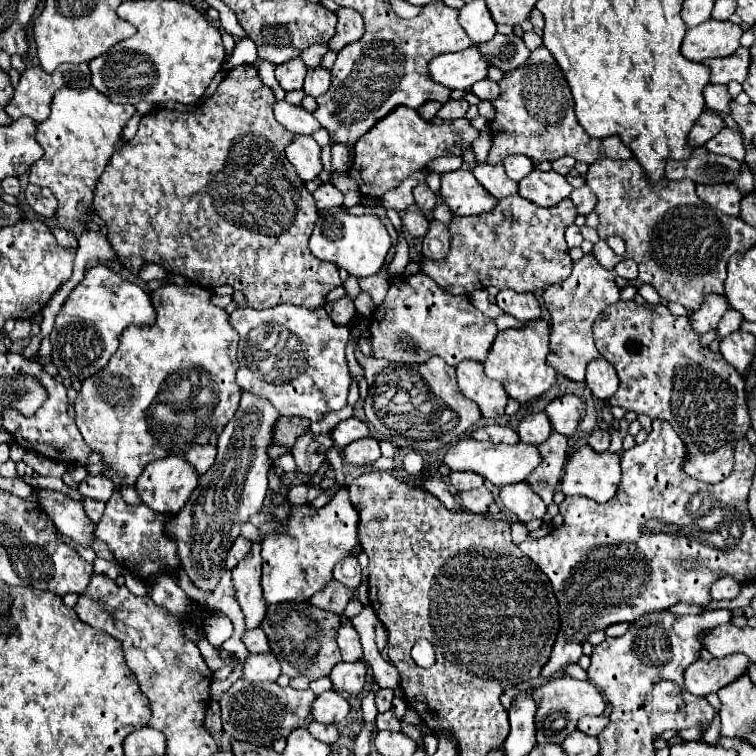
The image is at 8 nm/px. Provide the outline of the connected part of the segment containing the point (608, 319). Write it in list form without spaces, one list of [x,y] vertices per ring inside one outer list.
[[[623,302],[605,308],[593,324],[595,346],[599,354],[611,362],[619,376],[619,390],[609,400],[611,406],[621,406],[635,414],[647,414],[651,418],[665,418],[681,434],[687,444],[689,458],[685,472],[707,484],[721,482],[733,470],[733,442],[741,440],[749,430],[749,412],[745,402],[745,378],[723,360],[721,354],[713,354],[699,344],[699,336],[693,334],[687,316],[673,316],[663,304],[635,304]]]

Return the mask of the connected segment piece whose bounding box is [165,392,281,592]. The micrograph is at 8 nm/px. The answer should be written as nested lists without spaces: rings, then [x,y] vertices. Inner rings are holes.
[[[243,392],[235,416],[219,434],[215,464],[209,468],[207,474],[199,476],[199,486],[193,490],[185,508],[165,518],[165,534],[177,542],[177,556],[181,560],[181,568],[187,572],[189,580],[203,592],[215,590],[221,574],[225,572],[225,554],[229,552],[233,538],[239,536],[241,524],[245,524],[251,514],[259,514],[263,508],[263,498],[267,494],[267,474],[271,466],[275,466],[265,450],[273,444],[273,430],[279,416],[281,414],[273,408],[273,404],[267,398]]]

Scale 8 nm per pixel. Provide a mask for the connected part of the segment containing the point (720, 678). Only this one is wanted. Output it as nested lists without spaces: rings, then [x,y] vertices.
[[[731,654],[729,658],[715,658],[711,662],[697,660],[685,670],[685,688],[695,696],[709,696],[723,686],[735,682],[747,672],[749,658],[743,654]]]

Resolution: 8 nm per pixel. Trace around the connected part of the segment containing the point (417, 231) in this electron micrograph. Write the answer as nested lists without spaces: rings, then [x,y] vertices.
[[[405,212],[405,216],[401,218],[401,224],[415,238],[423,238],[429,230],[429,220],[423,218],[421,212]]]

